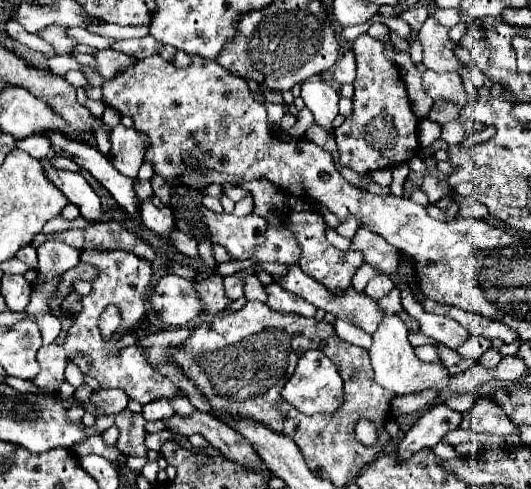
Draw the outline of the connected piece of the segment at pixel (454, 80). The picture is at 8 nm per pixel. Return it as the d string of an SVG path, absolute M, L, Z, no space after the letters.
M425 71L423 77L423 89L427 91L429 97L433 99L449 99L457 101L457 107L463 109L467 105L467 93L463 89L463 81L457 73L435 73L435 71Z

